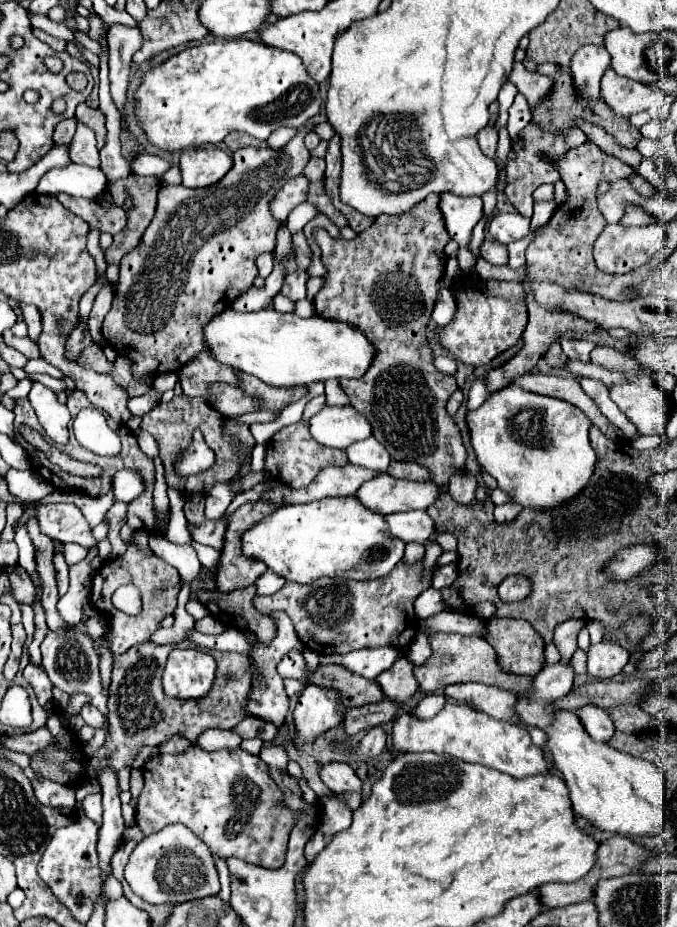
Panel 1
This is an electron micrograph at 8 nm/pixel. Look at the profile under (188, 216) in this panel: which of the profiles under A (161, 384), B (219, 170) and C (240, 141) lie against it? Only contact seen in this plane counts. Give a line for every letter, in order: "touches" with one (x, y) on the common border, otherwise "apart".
A: touches (166, 372)
B: touches (223, 176)
C: touches (250, 146)

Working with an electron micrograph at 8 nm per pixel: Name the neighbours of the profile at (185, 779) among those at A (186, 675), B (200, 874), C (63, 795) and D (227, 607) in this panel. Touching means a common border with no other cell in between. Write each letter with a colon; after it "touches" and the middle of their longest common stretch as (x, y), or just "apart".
A: apart
B: touches (191, 831)
C: apart
D: apart

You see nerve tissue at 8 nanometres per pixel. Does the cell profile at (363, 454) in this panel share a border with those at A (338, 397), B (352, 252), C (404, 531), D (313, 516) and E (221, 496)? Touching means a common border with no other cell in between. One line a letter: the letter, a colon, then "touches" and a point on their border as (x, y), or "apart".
A: apart
B: touches (382, 445)
C: apart
D: apart
E: apart

